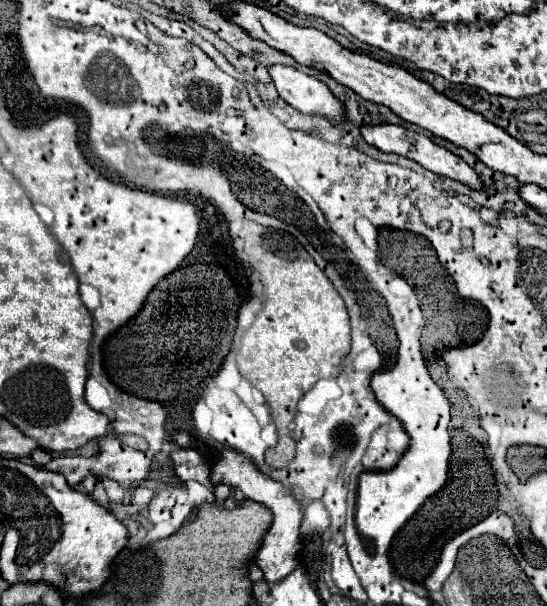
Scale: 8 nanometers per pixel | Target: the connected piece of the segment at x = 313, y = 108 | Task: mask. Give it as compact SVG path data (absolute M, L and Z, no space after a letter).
M270 66L272 82L282 100L300 110L302 114L324 116L332 124L346 122L344 104L328 90L328 86L314 76L308 76L292 66Z

